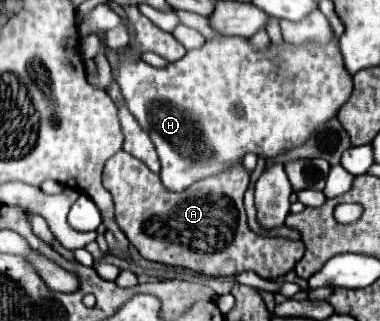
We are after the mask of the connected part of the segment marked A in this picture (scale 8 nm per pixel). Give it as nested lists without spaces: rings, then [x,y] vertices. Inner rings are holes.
[[[120,150],[116,152],[104,166],[102,184],[112,194],[114,200],[114,214],[116,224],[126,234],[128,242],[140,252],[142,258],[166,266],[182,266],[196,274],[204,276],[238,276],[242,272],[256,272],[264,280],[278,280],[286,272],[294,268],[294,264],[302,258],[304,246],[302,242],[290,242],[284,238],[268,238],[268,236],[256,236],[248,224],[246,224],[246,212],[244,212],[244,192],[250,182],[250,174],[242,168],[242,164],[236,164],[216,176],[204,178],[196,184],[192,184],[184,192],[170,192],[162,186],[160,176],[150,172],[140,160],[130,156],[128,152]]]

